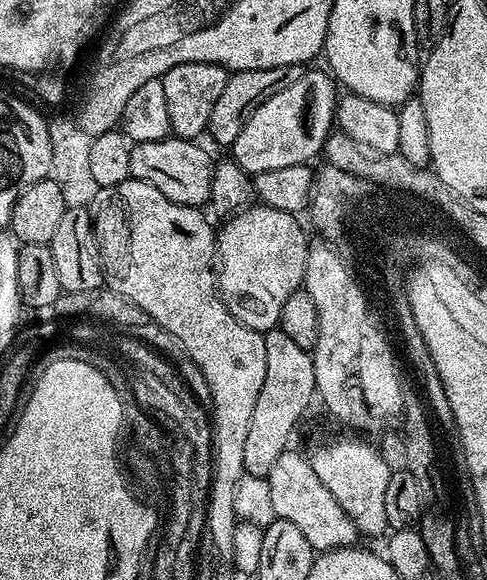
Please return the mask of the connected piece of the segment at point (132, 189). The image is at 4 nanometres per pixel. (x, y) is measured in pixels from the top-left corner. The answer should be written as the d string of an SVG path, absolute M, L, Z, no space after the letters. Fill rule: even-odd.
M129 178L121 185L101 187L89 210L95 240L99 246L99 260L103 266L103 281L108 291L116 291L133 305L145 309L150 322L161 325L177 337L179 346L201 369L211 394L209 411L211 428L211 476L215 479L215 496L211 507L211 528L216 560L230 564L233 553L233 533L237 526L233 497L237 494L237 481L244 475L245 441L253 421L253 408L261 385L265 385L264 332L249 329L233 313L227 311L217 286L217 235L211 223L198 207L186 207L169 201L165 193L153 189L140 179Z

